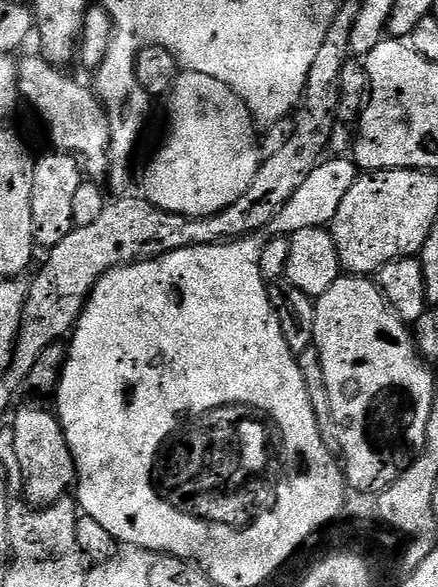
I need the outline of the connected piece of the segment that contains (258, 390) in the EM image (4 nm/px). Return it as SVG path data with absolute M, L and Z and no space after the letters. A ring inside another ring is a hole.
M251 235L224 241L221 245L189 245L180 251L153 257L150 261L135 261L131 265L110 269L94 284L78 324L72 330L66 351L66 365L62 368L62 378L56 394L56 416L72 451L76 494L78 493L76 504L85 516L96 519L96 523L103 525L104 531L108 531L108 535L112 535L115 542L123 546L148 549L155 555L186 557L189 561L202 557L202 525L182 525L186 517L170 513L170 509L166 509L166 505L162 505L162 501L154 497L154 489L150 489L150 457L154 457L154 445L158 445L158 441L166 437L166 429L174 425L174 417L178 417L182 409L210 409L210 405L222 405L222 401L254 401L254 397L266 397L266 409L270 409L270 413L274 413L274 417L282 421L282 429L286 429L290 445L298 445L302 453L327 453L331 448L320 433L314 433L318 420L304 387L304 375L300 375L297 356L288 347L284 331L280 331L280 319L270 302L268 283L260 271L260 251L263 244L261 236Z

